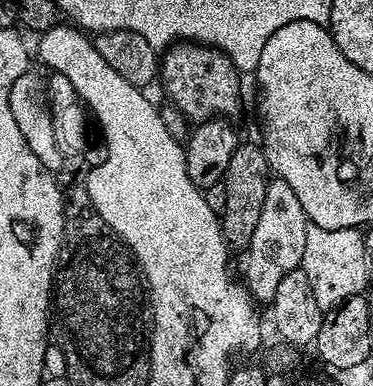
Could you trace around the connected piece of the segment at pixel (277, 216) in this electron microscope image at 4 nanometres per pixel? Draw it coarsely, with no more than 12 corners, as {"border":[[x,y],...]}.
{"border":[[271,179],[244,283],[270,306],[301,268],[311,226],[288,182]]}

